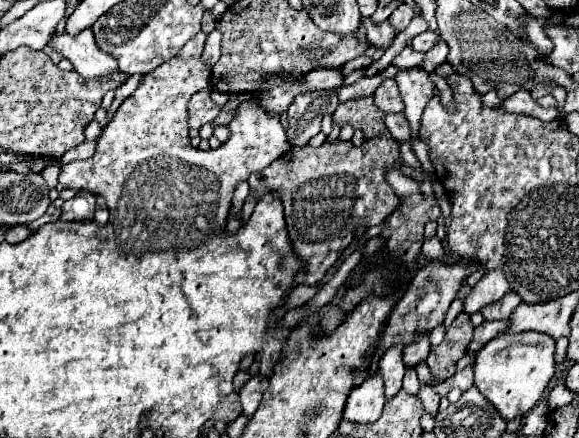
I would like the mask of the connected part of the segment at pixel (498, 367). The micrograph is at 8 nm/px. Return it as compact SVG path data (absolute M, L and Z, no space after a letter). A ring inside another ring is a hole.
M540 332L500 334L490 340L474 360L474 386L510 422L528 414L542 398L550 378L554 376L554 338Z

